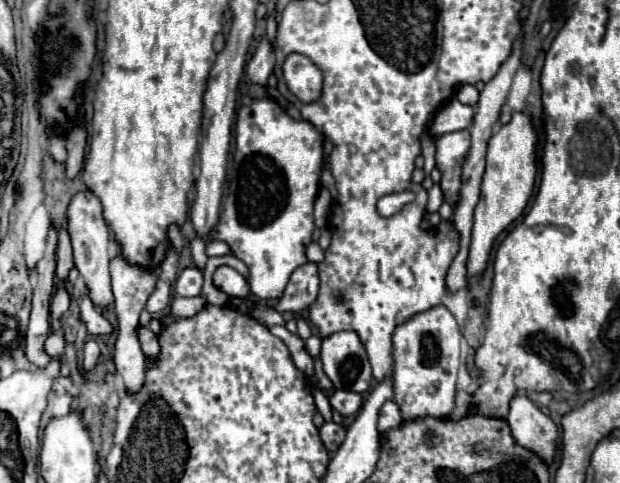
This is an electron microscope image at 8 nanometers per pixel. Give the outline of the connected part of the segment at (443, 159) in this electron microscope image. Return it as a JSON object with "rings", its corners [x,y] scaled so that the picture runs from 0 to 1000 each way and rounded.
{"rings":[[[737,271],[724,280],[705,284],[705,346],[715,354],[711,391],[718,400],[718,416],[734,424],[740,404],[740,366],[744,366],[744,337],[758,304],[758,277],[753,271]]]}

